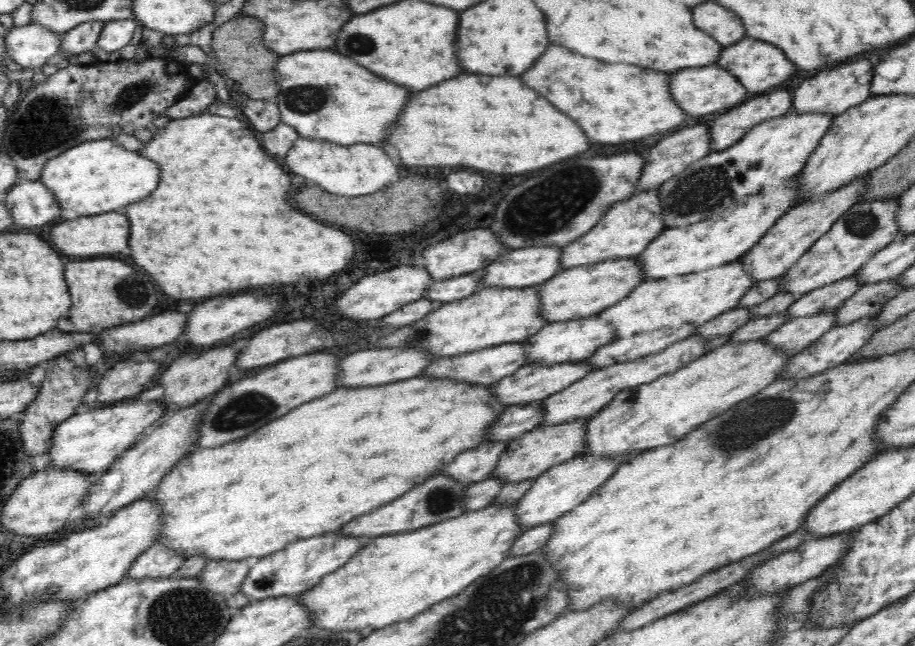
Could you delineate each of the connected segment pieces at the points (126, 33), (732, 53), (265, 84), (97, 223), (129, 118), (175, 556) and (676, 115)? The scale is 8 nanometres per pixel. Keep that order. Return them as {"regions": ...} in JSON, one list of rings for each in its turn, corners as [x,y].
{"regions":[[[[134,18],[104,23],[97,40],[97,50],[105,56],[128,46],[131,44],[135,30],[136,20]]],[[[742,38],[740,42],[726,46],[718,58],[718,66],[728,70],[732,76],[736,76],[736,80],[740,80],[742,86],[752,94],[762,94],[766,90],[772,90],[774,86],[780,86],[796,72],[796,66],[784,56],[784,52],[780,52],[780,48],[752,38]]],[[[238,15],[218,26],[212,34],[211,52],[216,57],[214,67],[234,82],[238,82],[238,92],[254,100],[274,100],[280,87],[275,83],[273,70],[280,54],[276,54],[262,44],[264,23],[253,16]]],[[[106,212],[100,216],[82,216],[76,220],[68,220],[68,222],[60,220],[50,232],[52,232],[52,240],[56,248],[70,256],[116,254],[128,246],[128,218],[118,212]]],[[[147,55],[142,59],[123,59],[121,61],[109,62],[106,60],[90,60],[90,61],[73,61],[67,67],[58,69],[58,71],[49,77],[43,83],[37,83],[22,95],[21,100],[11,110],[10,115],[5,122],[4,129],[1,131],[1,141],[5,146],[5,150],[9,153],[9,157],[13,160],[14,166],[17,168],[19,174],[19,181],[35,181],[40,178],[44,163],[50,160],[52,157],[58,156],[61,152],[66,152],[69,148],[82,144],[89,140],[104,139],[124,131],[133,135],[135,130],[145,129],[152,122],[152,119],[159,116],[164,116],[163,112],[168,106],[172,106],[175,102],[178,102],[185,96],[187,96],[190,90],[196,84],[196,79],[188,74],[187,65],[178,62],[169,57],[153,57]]],[[[154,543],[136,558],[126,575],[134,579],[165,579],[172,577],[185,559],[184,555],[176,553],[174,549],[162,543]]],[[[550,44],[520,78],[560,112],[578,122],[588,138],[604,144],[620,144],[656,132],[668,132],[688,118],[668,92],[668,74],[632,64],[598,66],[596,60],[556,44]]]]}

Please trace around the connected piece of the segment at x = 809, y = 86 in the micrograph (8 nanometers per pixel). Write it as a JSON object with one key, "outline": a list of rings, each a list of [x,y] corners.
{"outline":[[[870,58],[850,60],[832,70],[822,70],[816,76],[807,78],[794,90],[792,106],[798,113],[830,113],[832,116],[846,112],[848,108],[864,102],[870,96],[873,70]]]}

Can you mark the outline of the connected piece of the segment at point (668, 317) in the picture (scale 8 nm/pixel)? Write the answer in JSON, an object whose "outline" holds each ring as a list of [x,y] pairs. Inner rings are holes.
{"outline":[[[739,258],[706,272],[644,281],[633,288],[624,300],[602,311],[599,316],[614,325],[616,340],[662,327],[680,328],[686,323],[694,323],[698,328],[723,312],[738,307],[738,302],[752,285],[752,274],[747,272],[744,261]]]}

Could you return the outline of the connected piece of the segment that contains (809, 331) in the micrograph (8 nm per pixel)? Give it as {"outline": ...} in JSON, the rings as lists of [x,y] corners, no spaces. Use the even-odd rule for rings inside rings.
{"outline":[[[838,308],[812,316],[790,319],[764,340],[786,355],[794,356],[817,342],[826,331],[834,327],[836,314]]]}

